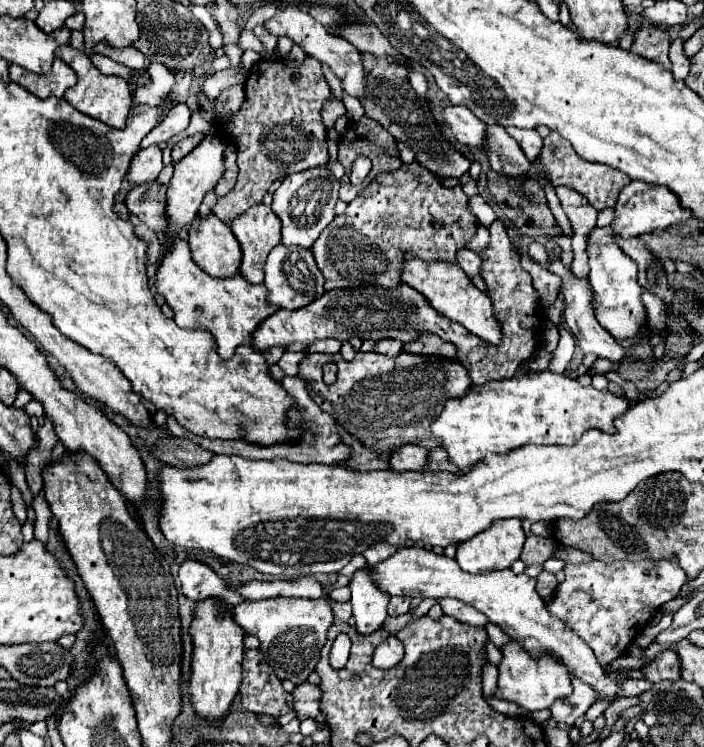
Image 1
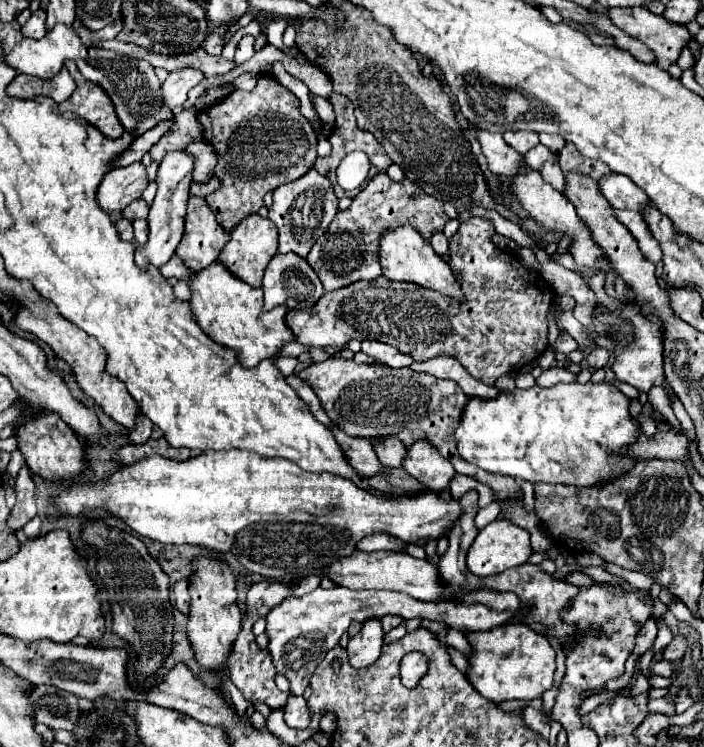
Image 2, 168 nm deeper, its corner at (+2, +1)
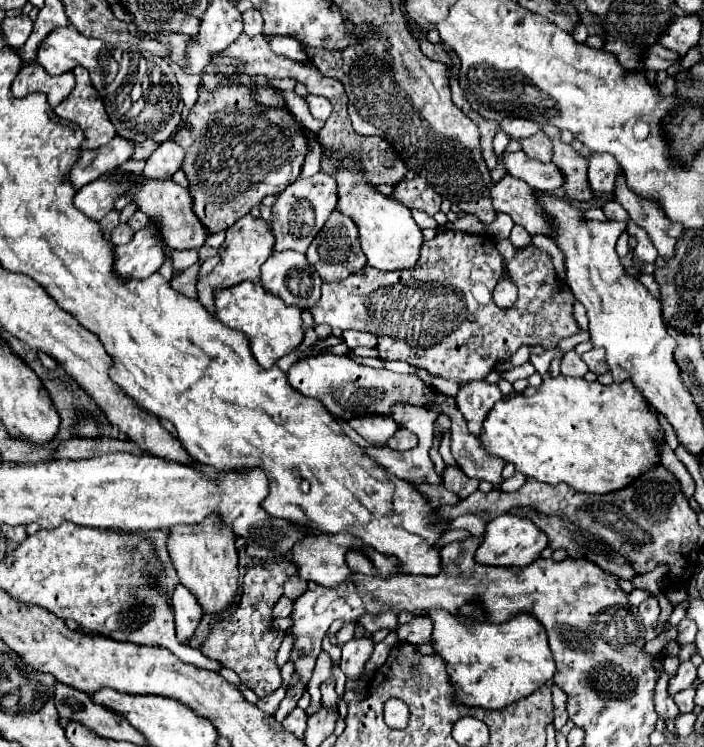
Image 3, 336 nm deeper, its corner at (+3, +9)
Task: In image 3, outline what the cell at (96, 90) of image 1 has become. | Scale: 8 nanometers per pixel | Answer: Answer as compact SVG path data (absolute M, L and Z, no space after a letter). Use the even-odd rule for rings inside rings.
M77 66L73 70L73 76L75 76L77 86L71 92L71 96L55 108L55 114L61 120L73 122L83 130L85 134L85 140L81 144L83 150L105 146L109 140L115 138L115 128L109 122L103 100L95 92L85 68Z

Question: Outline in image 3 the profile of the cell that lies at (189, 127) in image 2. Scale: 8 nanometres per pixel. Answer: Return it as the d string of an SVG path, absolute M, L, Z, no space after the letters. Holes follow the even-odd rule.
M145 140L145 142L141 142L141 144L135 146L131 158L133 158L133 160L141 160L141 158L147 160L155 148L157 148L157 144L153 144L153 140Z

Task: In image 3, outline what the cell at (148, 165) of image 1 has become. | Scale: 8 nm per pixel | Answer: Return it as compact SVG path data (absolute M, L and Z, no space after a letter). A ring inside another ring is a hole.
M101 176L95 182L89 182L75 194L75 206L89 216L91 220L99 222L105 214L113 210L113 202L121 196L127 188L125 180L109 180L109 176Z

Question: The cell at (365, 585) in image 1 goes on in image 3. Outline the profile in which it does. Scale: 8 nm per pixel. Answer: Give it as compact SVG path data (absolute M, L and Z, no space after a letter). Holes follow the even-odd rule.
M353 638L347 644L341 646L343 656L341 656L341 670L349 680L359 680L359 678L367 678L369 674L365 672L365 662L369 660L371 652L373 652L373 642L371 638Z

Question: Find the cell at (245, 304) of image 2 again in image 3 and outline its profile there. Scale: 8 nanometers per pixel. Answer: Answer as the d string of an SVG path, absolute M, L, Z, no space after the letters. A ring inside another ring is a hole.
M241 282L233 288L225 288L217 292L215 312L217 312L217 320L221 320L225 326L233 330L241 330L251 340L253 356L267 370L273 368L279 358L293 352L303 342L303 336L305 336L303 320L301 320L303 310L285 306L279 296L265 292L261 284Z

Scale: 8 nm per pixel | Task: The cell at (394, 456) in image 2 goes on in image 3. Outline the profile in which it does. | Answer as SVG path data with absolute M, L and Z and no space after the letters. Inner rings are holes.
M365 414L365 416L351 418L347 424L365 440L381 442L381 444L385 444L397 430L397 424L389 414L381 414L381 416Z

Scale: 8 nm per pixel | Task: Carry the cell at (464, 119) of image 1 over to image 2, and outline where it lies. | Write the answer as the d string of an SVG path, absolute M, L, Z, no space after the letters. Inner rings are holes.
M476 128L476 140L480 142L482 154L488 160L490 172L498 176L514 176L518 168L526 164L524 158L504 142L502 134L492 134L492 132Z

